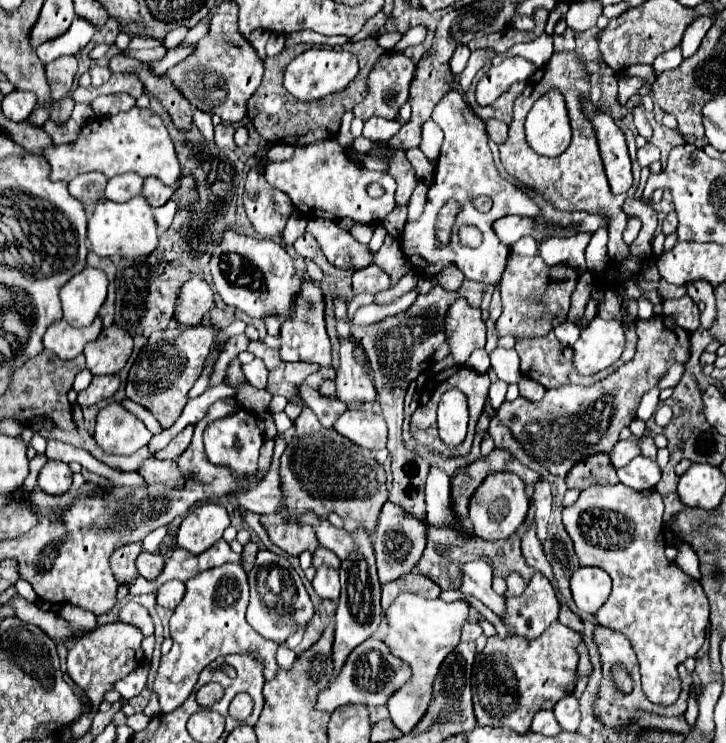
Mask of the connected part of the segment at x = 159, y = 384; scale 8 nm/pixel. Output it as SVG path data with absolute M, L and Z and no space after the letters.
M202 323L188 329L166 329L150 335L146 347L138 355L138 361L134 361L130 369L126 397L146 407L160 421L160 425L168 429L180 417L188 401L188 391L202 373L216 331L218 327L214 327L212 323Z

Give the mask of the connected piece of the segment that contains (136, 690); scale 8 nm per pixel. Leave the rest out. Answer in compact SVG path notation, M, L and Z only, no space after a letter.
M146 663L146 665L142 665L142 667L138 667L138 669L136 669L136 671L132 671L126 679L118 681L118 683L114 685L114 689L116 689L118 693L122 693L122 697L124 697L124 699L136 697L136 695L140 695L140 691L146 687L148 673L150 673L150 663Z

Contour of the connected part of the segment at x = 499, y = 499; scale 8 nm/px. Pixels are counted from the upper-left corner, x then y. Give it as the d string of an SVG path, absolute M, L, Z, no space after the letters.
M508 471L488 475L486 483L482 483L474 493L474 497L470 499L470 521L472 521L474 535L486 541L498 541L510 537L524 523L528 505L530 505L530 497L526 495L526 485L518 475Z

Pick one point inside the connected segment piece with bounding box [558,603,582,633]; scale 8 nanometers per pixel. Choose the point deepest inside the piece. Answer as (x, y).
(567, 617)

